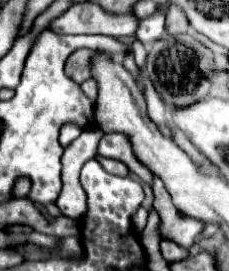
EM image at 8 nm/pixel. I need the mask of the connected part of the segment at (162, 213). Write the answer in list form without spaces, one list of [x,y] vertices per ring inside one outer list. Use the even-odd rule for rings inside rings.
[[[155,177],[153,179],[153,193],[155,193],[155,201],[153,201],[153,209],[159,213],[159,235],[161,239],[169,239],[175,241],[177,245],[189,249],[195,241],[195,237],[203,231],[203,223],[191,217],[181,215],[175,205],[171,203],[171,197],[167,195],[167,189],[163,187],[163,183]]]

